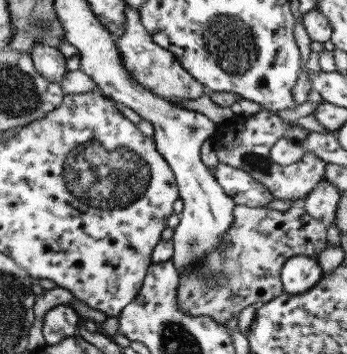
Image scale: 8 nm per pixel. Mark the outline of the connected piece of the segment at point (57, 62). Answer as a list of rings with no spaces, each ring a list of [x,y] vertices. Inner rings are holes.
[[[35,44],[31,48],[30,56],[37,72],[40,72],[45,80],[51,83],[61,83],[68,69],[65,65],[67,59],[58,48]]]

